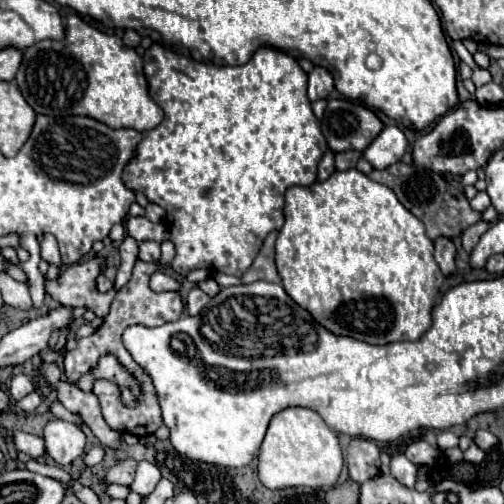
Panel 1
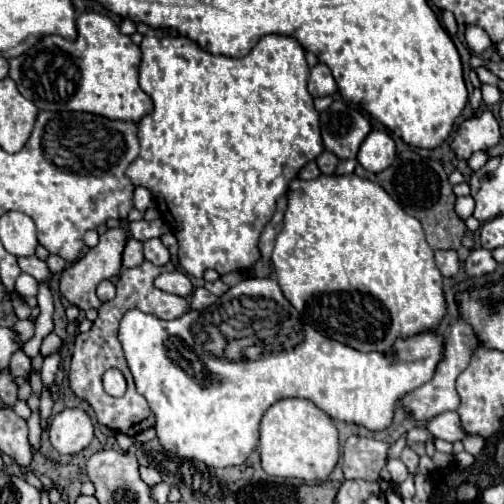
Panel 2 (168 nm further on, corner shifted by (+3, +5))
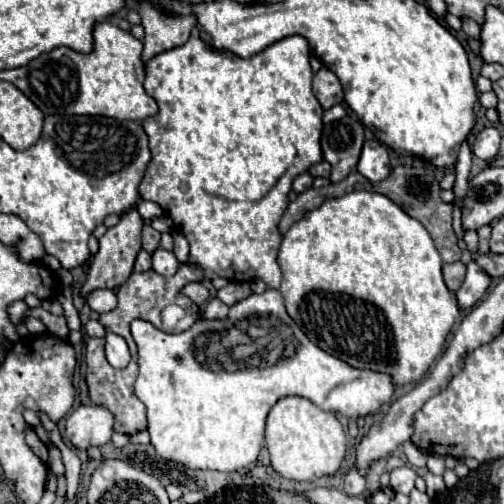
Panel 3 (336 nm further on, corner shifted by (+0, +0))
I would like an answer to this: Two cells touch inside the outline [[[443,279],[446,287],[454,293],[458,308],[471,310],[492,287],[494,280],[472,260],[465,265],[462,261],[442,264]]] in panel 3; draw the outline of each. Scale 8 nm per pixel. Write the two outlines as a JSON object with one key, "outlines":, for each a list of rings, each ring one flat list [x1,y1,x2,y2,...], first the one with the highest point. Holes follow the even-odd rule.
{"outlines":[[[456,261,455,263,442,264,443,279,446,287,450,292,456,292,460,288,460,284,463,282,466,265,462,261]],[[472,260,466,265,466,273,460,288,454,292,458,308,471,310,487,294,494,283,493,278,478,265,477,260]]]}

